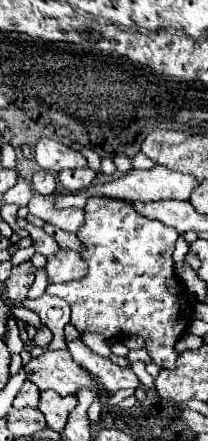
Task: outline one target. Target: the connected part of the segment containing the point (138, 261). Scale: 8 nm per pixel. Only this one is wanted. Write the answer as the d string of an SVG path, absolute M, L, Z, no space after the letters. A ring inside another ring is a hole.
M90 197L84 207L86 219L78 229L78 239L86 245L82 259L88 263L88 275L76 283L52 283L46 293L64 299L72 307L70 325L84 333L100 333L106 339L126 339L132 335L140 335L146 341L146 349L150 357L160 367L174 367L178 353L174 351L174 343L188 329L192 319L192 305L188 293L176 279L172 267L172 251L178 239L178 233L172 227L166 227L154 219L146 219L134 211L130 201L116 201L108 197Z

